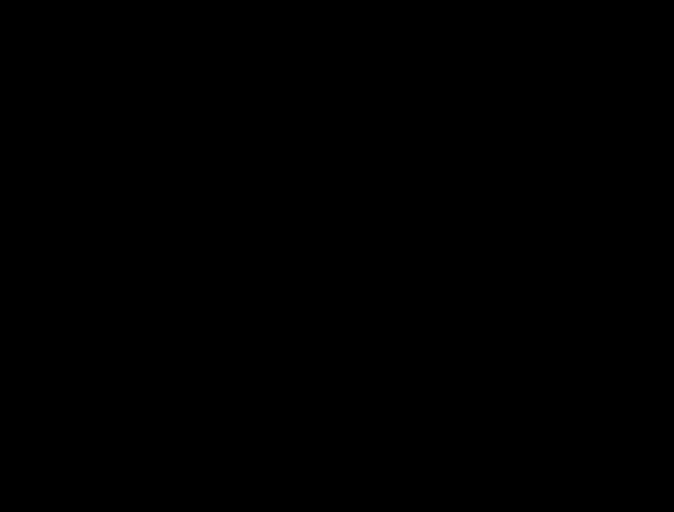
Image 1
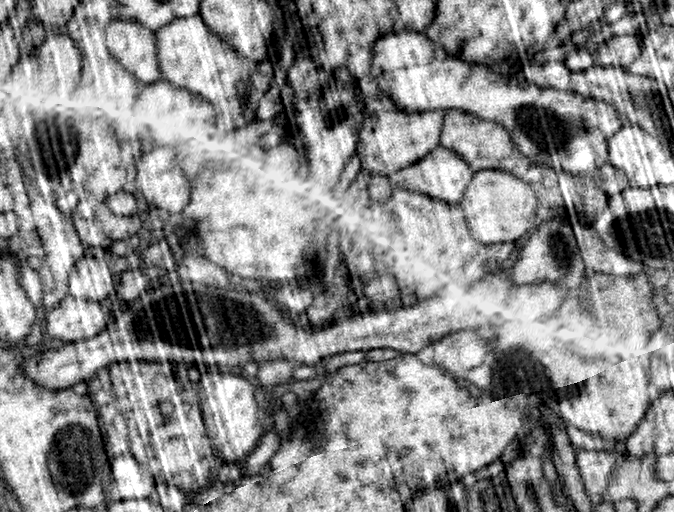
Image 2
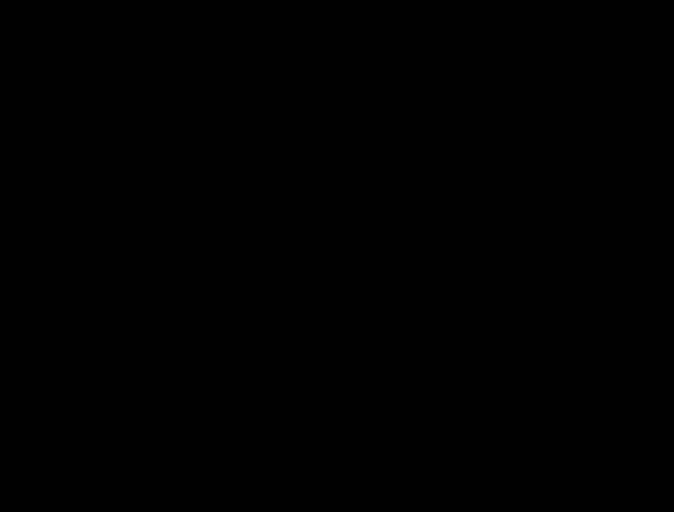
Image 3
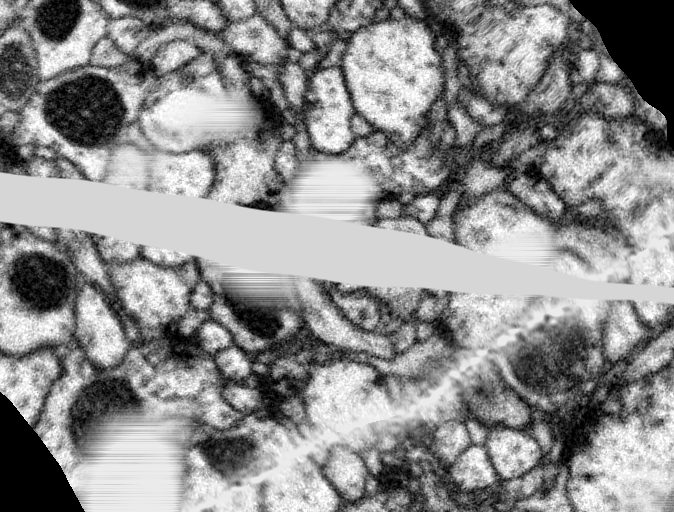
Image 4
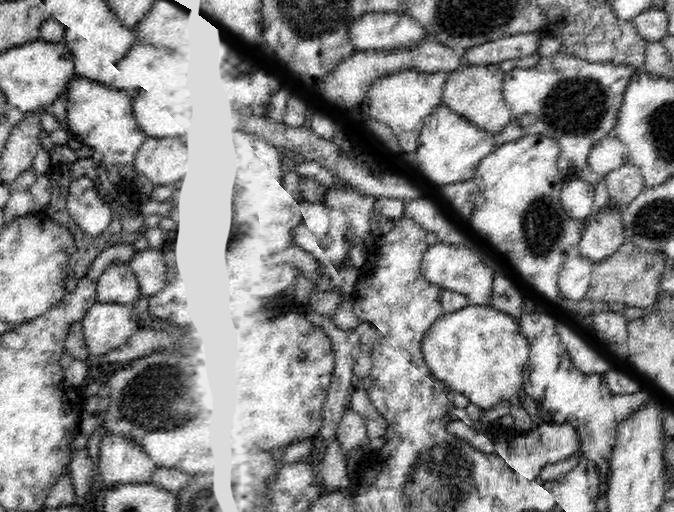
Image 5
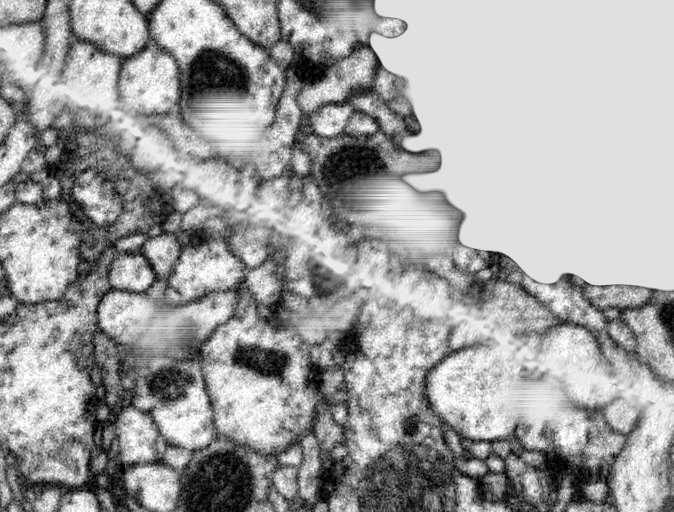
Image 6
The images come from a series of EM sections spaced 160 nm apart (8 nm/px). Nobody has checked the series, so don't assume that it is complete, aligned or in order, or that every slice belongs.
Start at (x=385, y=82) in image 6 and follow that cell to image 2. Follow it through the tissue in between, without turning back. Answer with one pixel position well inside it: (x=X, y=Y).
(x=390, y=139)

